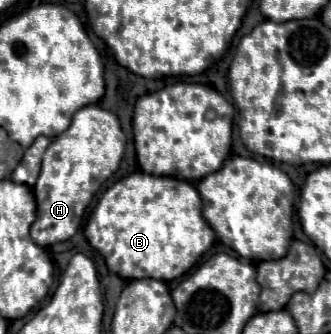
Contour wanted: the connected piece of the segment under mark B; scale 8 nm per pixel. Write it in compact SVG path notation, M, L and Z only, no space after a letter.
M136 171L116 181L102 193L96 209L89 216L84 235L90 241L90 245L104 257L108 269L114 271L116 275L124 279L152 277L160 281L172 281L192 271L216 240L212 227L208 227L202 215L200 193L196 191L194 185L190 185L188 181L172 177L156 177L142 171Z

